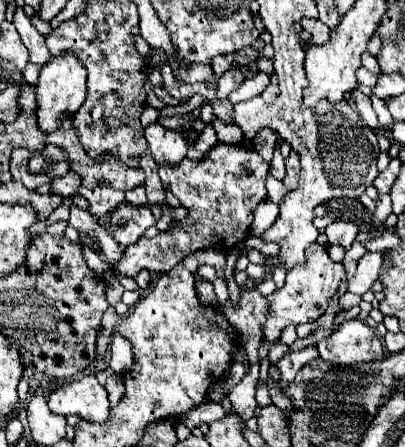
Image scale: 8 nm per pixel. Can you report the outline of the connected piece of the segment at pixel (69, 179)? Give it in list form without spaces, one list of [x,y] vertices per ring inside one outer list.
[[[69,171],[65,177],[59,177],[53,181],[53,189],[55,193],[63,195],[63,197],[73,197],[79,193],[81,187],[81,177],[75,171]]]

